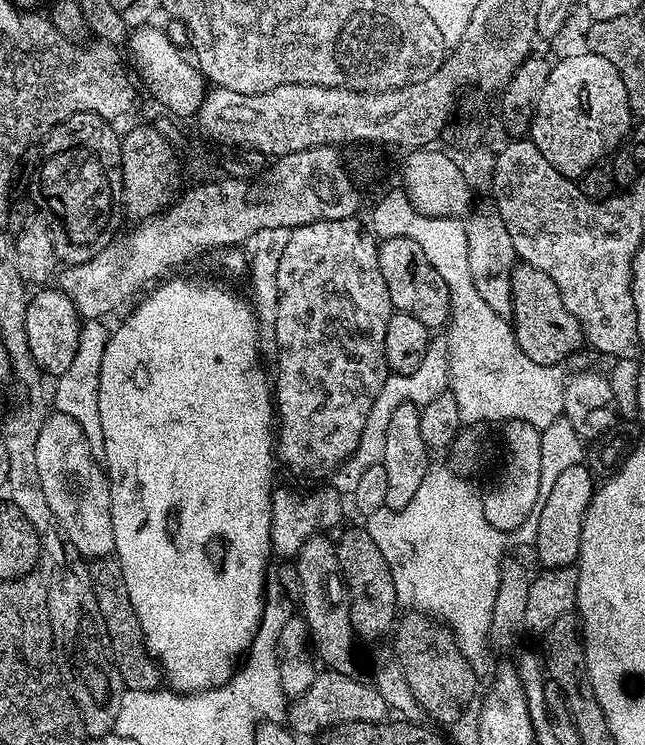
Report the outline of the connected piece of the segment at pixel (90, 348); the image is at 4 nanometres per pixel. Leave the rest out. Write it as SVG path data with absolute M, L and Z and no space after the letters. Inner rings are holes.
M103 319L84 320L78 334L78 350L74 354L74 362L70 362L61 376L55 377L56 393L50 396L55 411L66 414L82 426L86 434L86 442L90 442L90 454L101 462L106 458L106 438L102 438L102 418L98 418L98 374L102 370L102 354L106 354L110 328Z

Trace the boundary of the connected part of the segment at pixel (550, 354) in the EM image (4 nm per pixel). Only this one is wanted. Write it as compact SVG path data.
M523 262L517 263L512 270L510 323L522 354L539 364L559 365L572 352L580 351L585 343L584 332L574 314L566 310L566 302L562 302L562 294L558 286L554 286L554 278Z

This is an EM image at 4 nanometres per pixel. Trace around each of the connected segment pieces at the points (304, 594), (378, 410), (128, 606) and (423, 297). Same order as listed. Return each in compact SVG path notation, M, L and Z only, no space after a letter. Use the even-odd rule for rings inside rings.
M317 534L311 536L307 542L302 546L302 550L298 552L296 557L294 558L294 564L296 564L296 576L300 579L300 600L298 596L298 604L300 604L304 609L302 609L302 615L304 617L304 621L308 623L308 635L310 637L310 647L314 653L315 659L319 661L321 665L324 663L323 667L325 669L331 670L333 672L337 672L338 674L346 674L347 676L356 676L358 670L356 670L356 652L352 649L352 640L354 641L354 633L352 631L352 623L350 622L350 610L345 606L346 604L346 593L344 591L344 576L340 573L340 567L338 566L338 554L336 553L336 545L330 539L327 540L327 535Z
M442 336L440 338L433 337L428 343L422 365L419 366L413 375L389 373L386 381L382 384L382 389L378 392L378 397L374 400L374 405L371 406L370 413L367 415L366 425L363 427L362 438L359 440L355 454L333 473L333 489L343 496L355 495L358 481L362 478L362 474L383 461L386 446L386 429L394 411L398 410L399 406L408 403L413 403L419 408L424 407L428 402L432 402L434 398L438 398L442 393L446 392L450 383L447 339Z
M115 558L93 559L90 564L90 578L94 586L94 598L98 598L104 633L108 636L108 649L112 651L112 661L125 689L133 694L155 693L162 684L160 665L154 657L148 655L148 644L144 640L138 614L134 614L134 602L130 602L120 561Z
M408 237L381 239L378 244L378 270L382 270L382 279L386 282L386 290L390 290L390 302L395 311L411 314L414 318L418 318L418 322L422 322L422 326L426 326L430 330L443 329L447 325L452 315L452 305L446 282L427 261L422 247L418 246L417 242L411 241Z

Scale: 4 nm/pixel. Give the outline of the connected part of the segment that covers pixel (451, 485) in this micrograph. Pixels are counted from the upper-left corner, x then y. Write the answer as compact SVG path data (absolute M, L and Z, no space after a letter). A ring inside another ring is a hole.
M431 465L414 498L404 508L389 510L382 506L365 519L364 527L390 568L397 603L401 607L406 606L405 609L425 613L448 627L463 656L473 667L480 668L488 656L490 622L493 620L494 599L500 585L500 570L508 538L505 533L490 526L483 497L477 495L469 484L451 467Z

